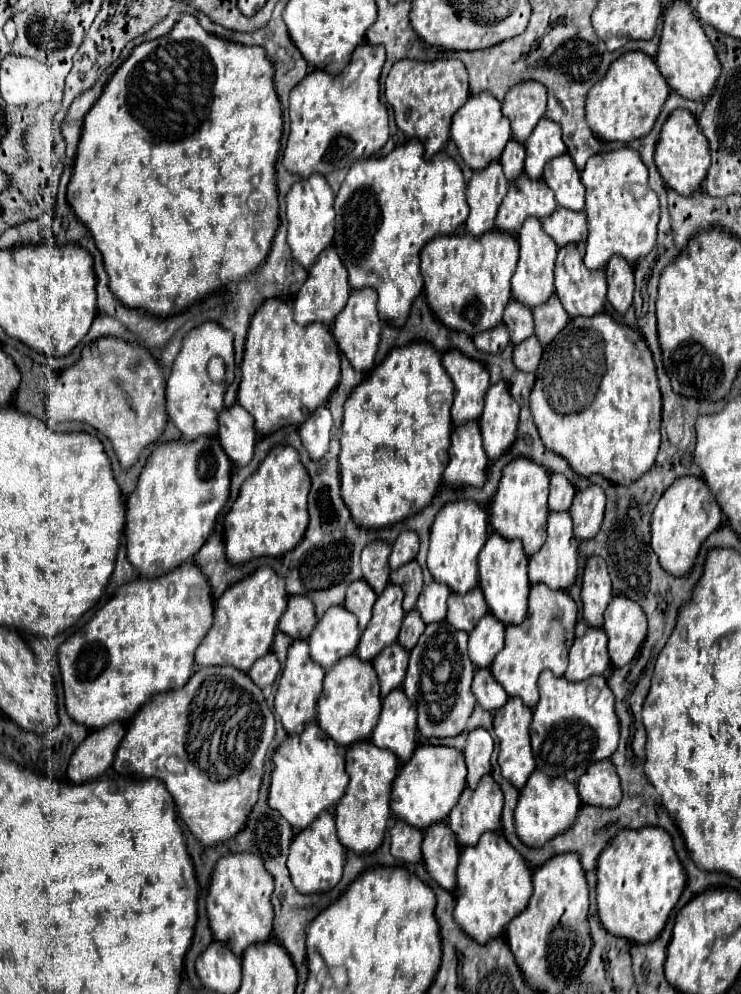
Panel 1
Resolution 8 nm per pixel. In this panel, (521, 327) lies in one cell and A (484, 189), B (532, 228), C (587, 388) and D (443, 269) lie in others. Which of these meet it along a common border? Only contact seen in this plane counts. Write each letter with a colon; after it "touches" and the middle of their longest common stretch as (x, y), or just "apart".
A: apart
B: touches (521, 303)
C: apart
D: touches (504, 310)

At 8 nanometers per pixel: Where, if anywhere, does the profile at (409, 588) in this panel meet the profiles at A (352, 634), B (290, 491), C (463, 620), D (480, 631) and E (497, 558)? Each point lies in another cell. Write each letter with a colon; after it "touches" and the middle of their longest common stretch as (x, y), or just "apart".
A: apart
B: apart
C: apart
D: apart
E: apart

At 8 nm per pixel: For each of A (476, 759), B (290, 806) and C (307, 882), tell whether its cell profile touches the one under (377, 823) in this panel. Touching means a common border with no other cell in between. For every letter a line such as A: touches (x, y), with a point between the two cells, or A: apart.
A: apart
B: touches (348, 780)
C: touches (336, 832)

